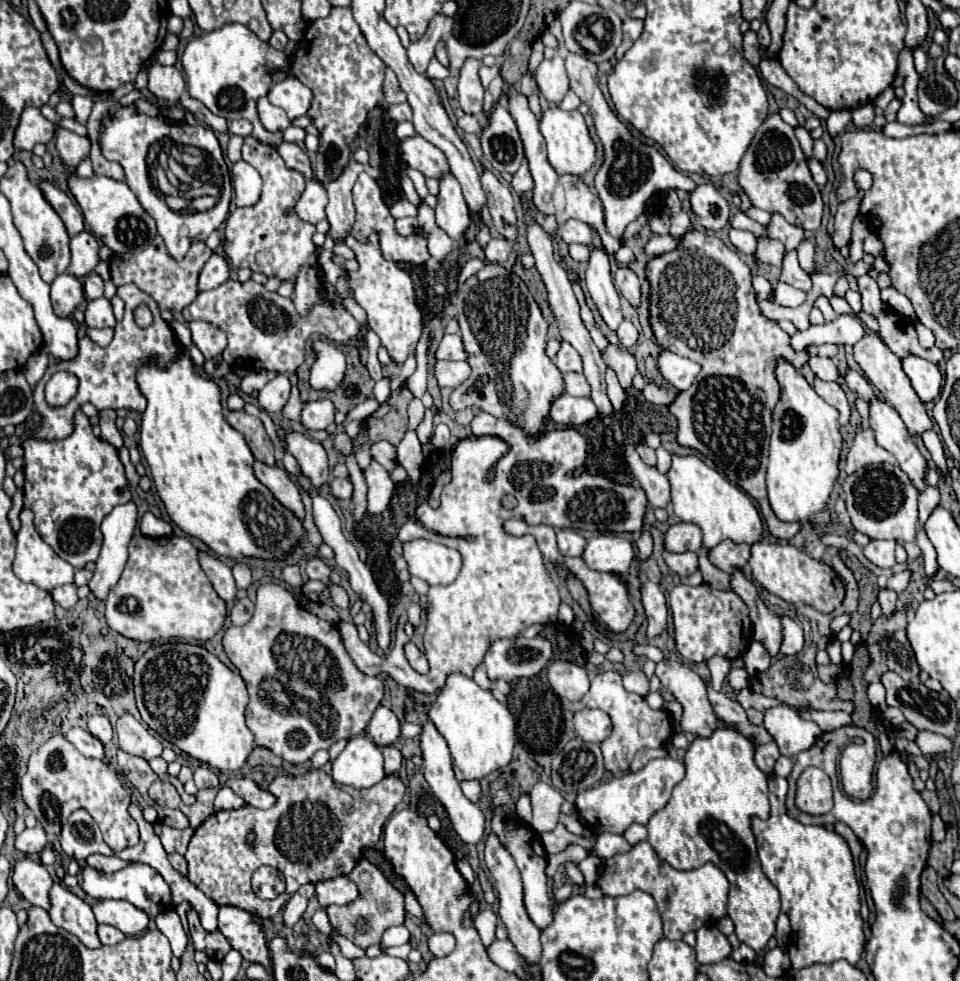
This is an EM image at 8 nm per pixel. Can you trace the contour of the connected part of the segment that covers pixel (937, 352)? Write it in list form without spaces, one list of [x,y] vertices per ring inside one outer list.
[[[882,311],[878,317],[880,323],[880,337],[888,345],[892,353],[896,353],[900,359],[908,357],[908,353],[916,353],[916,357],[924,357],[932,363],[940,363],[944,357],[944,351],[938,347],[932,349],[922,349],[916,337],[916,329],[912,321],[906,321],[904,317],[892,313],[892,311]]]

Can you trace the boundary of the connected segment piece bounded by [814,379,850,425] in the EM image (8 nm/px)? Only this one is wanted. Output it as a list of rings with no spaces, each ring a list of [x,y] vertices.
[[[816,379],[814,381],[814,389],[816,389],[816,393],[824,401],[828,401],[832,407],[838,409],[838,413],[840,413],[840,425],[848,425],[850,407],[848,407],[848,401],[846,401],[846,395],[844,395],[842,387],[838,383],[826,383],[826,381]]]

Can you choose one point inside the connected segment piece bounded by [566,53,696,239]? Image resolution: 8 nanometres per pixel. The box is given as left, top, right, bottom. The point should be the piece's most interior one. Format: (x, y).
(630, 175)

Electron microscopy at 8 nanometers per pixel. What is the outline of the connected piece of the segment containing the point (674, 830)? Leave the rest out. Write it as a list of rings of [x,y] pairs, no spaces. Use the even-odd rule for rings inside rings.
[[[718,727],[708,737],[696,737],[684,755],[686,777],[674,787],[670,801],[650,819],[648,827],[648,843],[654,847],[660,859],[670,863],[674,869],[694,869],[704,865],[706,861],[714,863],[724,871],[730,881],[730,897],[728,897],[728,917],[734,921],[736,935],[742,943],[760,953],[768,939],[774,935],[776,917],[780,913],[780,897],[778,889],[764,875],[758,855],[756,841],[750,829],[750,817],[758,815],[762,819],[768,817],[768,777],[754,763],[754,747],[752,743],[740,735],[736,729]]]

